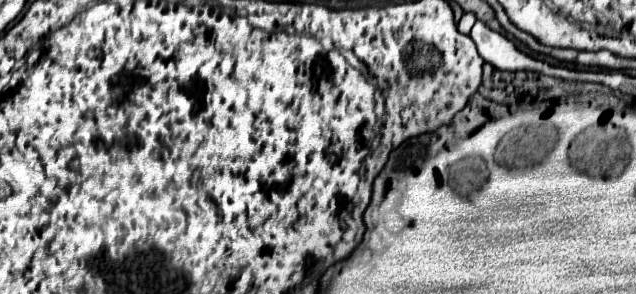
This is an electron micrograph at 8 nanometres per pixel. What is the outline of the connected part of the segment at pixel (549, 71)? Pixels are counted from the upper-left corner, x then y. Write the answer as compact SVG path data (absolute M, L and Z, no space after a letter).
M476 20L470 38L476 42L480 56L496 66L498 70L510 70L510 72L518 72L518 70L532 70L532 72L542 72L546 76L556 76L556 78L568 78L568 70L558 68L558 66L550 66L544 64L540 60L534 60L526 54L522 54L508 38L504 38L498 32L492 32L484 22Z

